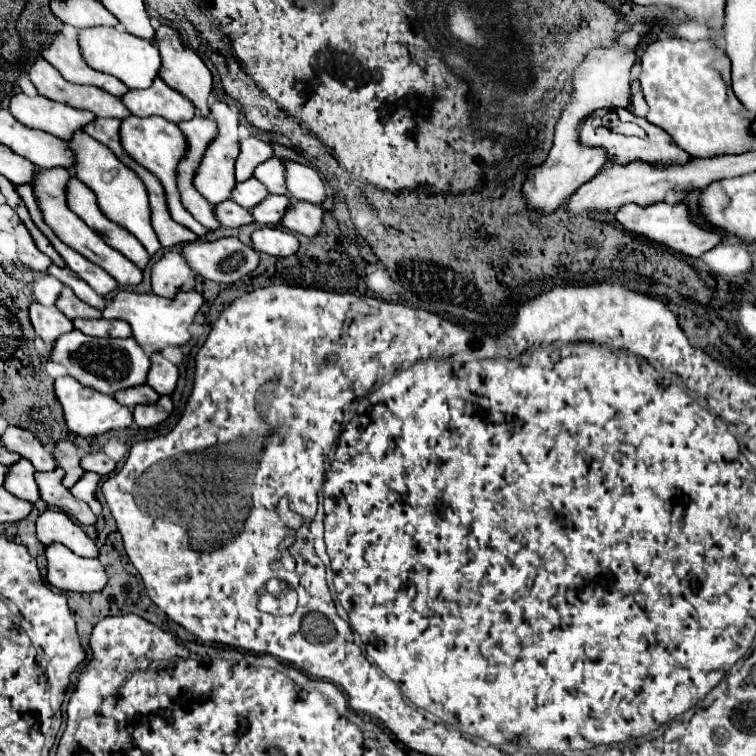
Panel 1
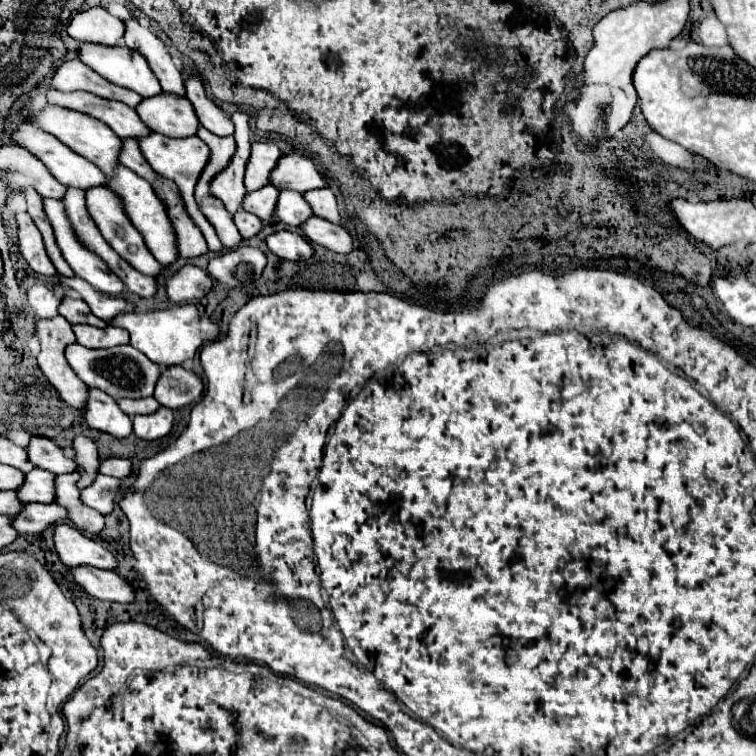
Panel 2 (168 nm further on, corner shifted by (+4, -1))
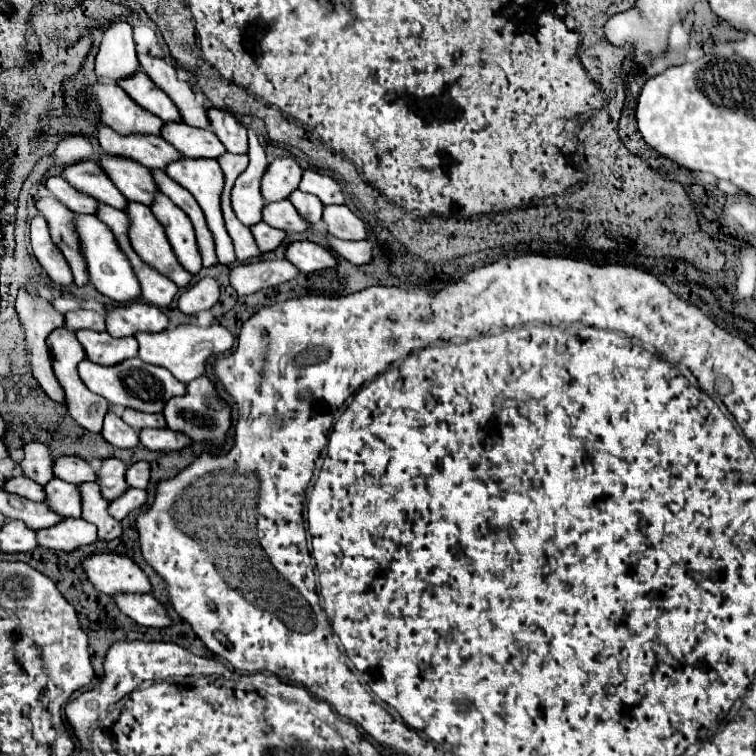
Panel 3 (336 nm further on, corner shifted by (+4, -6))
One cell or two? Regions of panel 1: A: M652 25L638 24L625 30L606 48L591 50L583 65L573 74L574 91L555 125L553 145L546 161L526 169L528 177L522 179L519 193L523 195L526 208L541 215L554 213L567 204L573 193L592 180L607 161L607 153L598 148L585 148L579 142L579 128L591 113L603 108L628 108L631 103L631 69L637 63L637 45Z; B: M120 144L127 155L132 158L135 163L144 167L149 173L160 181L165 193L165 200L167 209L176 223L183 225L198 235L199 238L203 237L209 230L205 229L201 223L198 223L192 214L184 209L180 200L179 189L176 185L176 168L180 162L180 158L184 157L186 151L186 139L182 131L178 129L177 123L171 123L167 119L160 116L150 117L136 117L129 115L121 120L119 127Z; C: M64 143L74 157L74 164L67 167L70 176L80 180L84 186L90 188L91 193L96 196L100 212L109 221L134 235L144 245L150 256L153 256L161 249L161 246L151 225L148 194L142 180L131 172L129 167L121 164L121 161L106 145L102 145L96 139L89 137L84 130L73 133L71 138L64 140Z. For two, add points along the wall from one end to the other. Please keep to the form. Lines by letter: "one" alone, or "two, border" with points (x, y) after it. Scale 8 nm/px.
A: one
B: one
C: one

